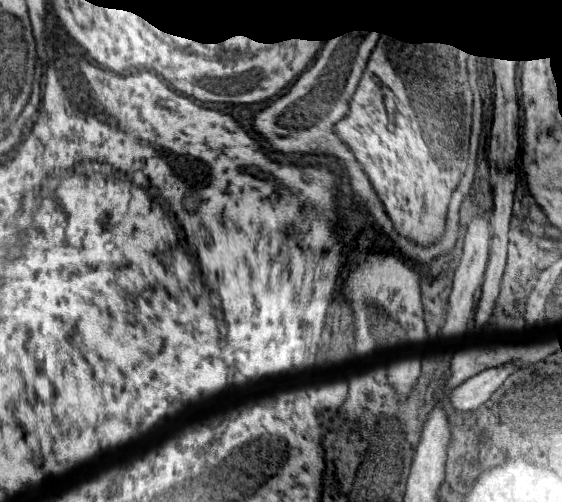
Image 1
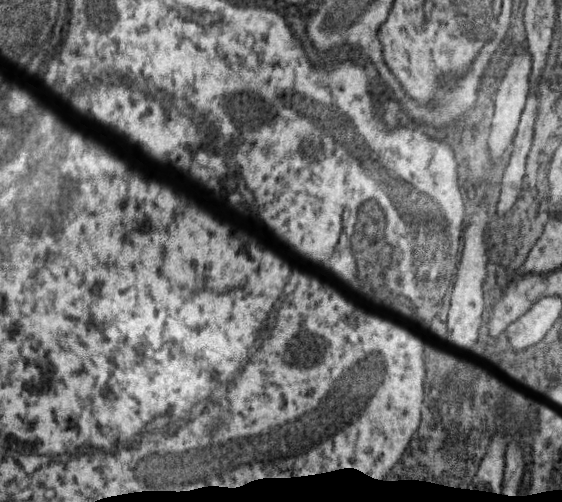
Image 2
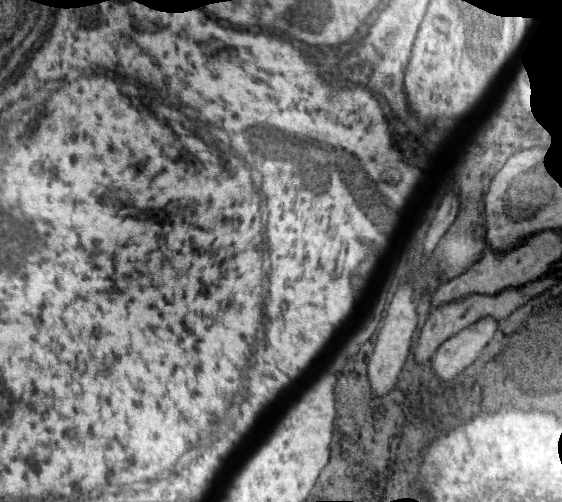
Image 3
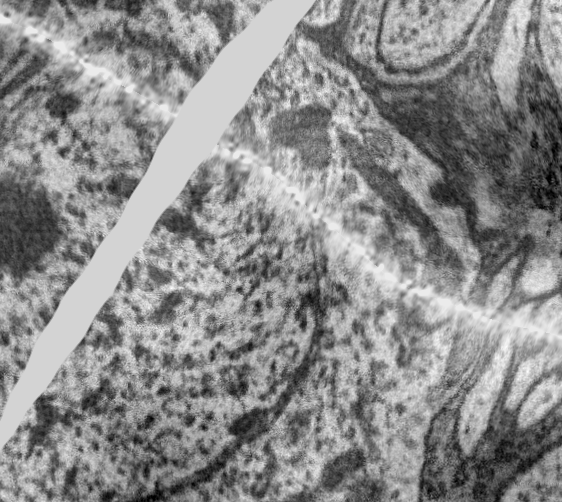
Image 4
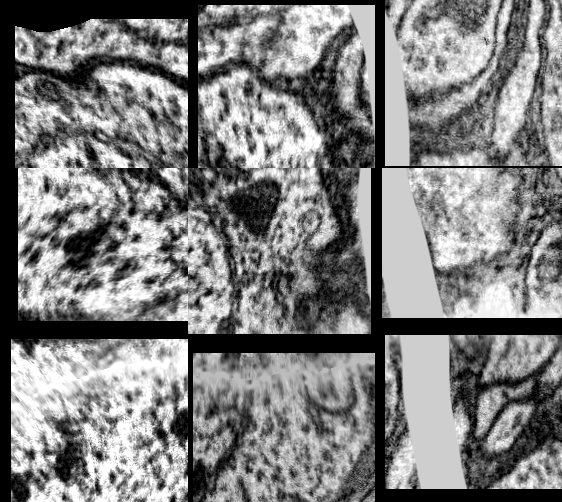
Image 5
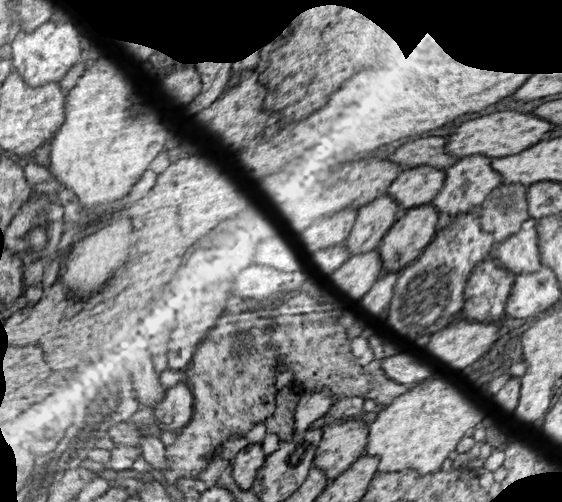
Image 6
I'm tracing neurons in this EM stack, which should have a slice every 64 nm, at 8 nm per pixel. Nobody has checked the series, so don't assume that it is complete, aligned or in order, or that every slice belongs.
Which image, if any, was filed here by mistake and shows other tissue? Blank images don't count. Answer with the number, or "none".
6

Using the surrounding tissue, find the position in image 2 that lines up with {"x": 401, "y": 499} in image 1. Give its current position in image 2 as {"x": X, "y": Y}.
{"x": 488, "y": 392}

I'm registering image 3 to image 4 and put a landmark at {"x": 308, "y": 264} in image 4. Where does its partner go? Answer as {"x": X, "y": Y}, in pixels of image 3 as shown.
{"x": 260, "y": 267}

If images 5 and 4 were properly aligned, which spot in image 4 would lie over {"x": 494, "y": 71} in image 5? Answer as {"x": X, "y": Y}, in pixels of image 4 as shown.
{"x": 488, "y": 4}

